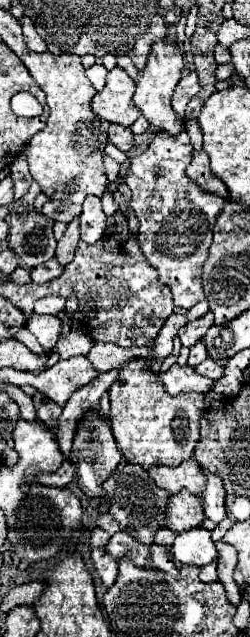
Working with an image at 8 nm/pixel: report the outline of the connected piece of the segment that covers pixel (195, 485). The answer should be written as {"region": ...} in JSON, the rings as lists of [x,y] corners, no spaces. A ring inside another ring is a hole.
{"region":[[[188,459],[180,463],[178,467],[168,467],[168,465],[158,465],[148,469],[148,475],[154,479],[156,485],[170,493],[178,493],[180,489],[188,489],[196,495],[200,495],[206,489],[206,475],[202,467],[194,461]]]}

